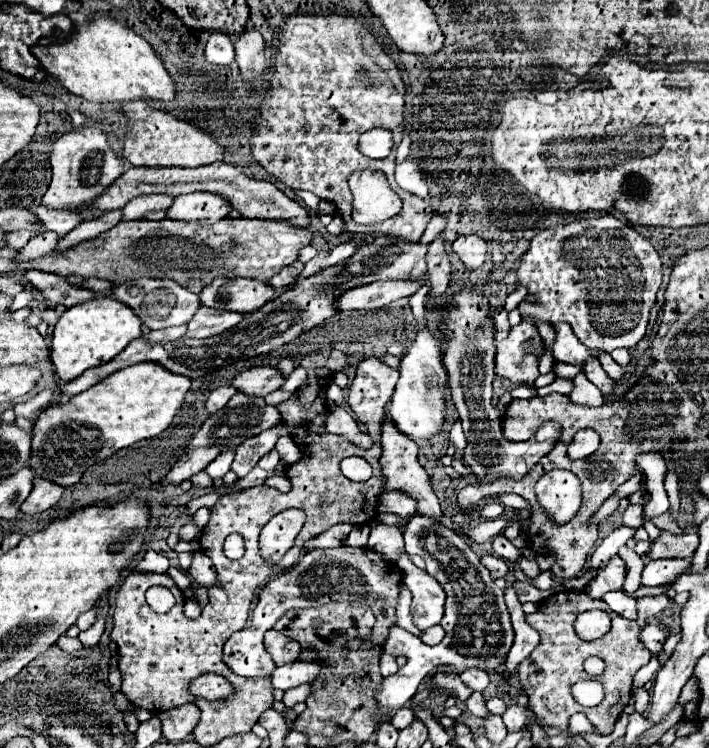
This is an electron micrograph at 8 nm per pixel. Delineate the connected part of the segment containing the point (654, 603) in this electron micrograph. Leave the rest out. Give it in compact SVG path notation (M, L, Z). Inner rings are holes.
M646 596L638 600L638 614L640 614L640 624L646 624L648 620L652 620L658 612L662 612L668 604L668 596Z

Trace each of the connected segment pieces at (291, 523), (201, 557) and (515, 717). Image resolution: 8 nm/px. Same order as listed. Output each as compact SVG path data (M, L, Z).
M286 510L276 514L260 534L260 554L268 562L278 562L292 546L304 524L302 510Z
M204 552L194 554L194 560L192 560L192 566L188 568L188 572L194 578L194 582L204 586L204 588L210 588L210 586L214 586L218 582L216 568L214 568L212 560Z
M512 704L512 706L508 706L508 710L502 714L502 720L504 720L508 732L516 732L516 730L522 730L522 728L524 728L528 716L526 716L526 712L524 712L518 704Z

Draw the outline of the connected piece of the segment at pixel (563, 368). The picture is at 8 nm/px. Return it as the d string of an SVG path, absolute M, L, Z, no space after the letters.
M556 362L552 372L554 372L556 376L560 376L560 378L574 378L574 376L580 372L580 368L570 366L570 364L564 364L564 362Z

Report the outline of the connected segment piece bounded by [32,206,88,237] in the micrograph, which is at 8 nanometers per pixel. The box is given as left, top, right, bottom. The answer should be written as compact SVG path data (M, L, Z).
M36 206L32 210L46 224L48 230L54 230L62 237L66 236L70 230L74 230L82 220L88 218L88 216L74 216L74 212L50 212L48 208L42 208L42 206Z

